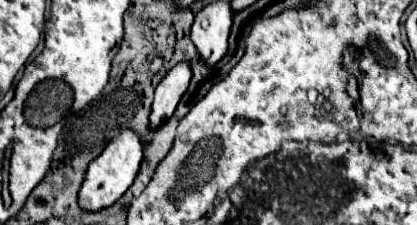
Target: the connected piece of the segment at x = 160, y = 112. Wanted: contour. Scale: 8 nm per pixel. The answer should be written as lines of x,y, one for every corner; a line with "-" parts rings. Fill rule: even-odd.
179,62
177,66
167,72
167,76
159,82
155,90
155,100
153,100
153,110
151,110
151,128
159,128
167,118
175,112
181,96
185,94
187,86
191,82
191,66
189,62

